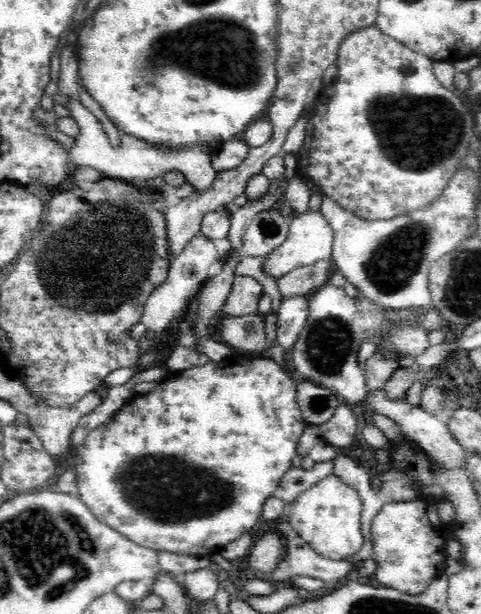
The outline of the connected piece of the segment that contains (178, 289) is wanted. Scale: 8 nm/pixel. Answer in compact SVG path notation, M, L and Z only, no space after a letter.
M198 234L191 239L191 242L183 248L170 262L167 279L158 285L152 292L143 309L141 322L146 325L153 333L150 348L160 342L161 337L166 335L167 329L177 321L182 315L185 308L187 308L186 301L188 297L197 289L198 285L205 282L209 277L209 267L220 259L217 248L211 239L205 235Z

